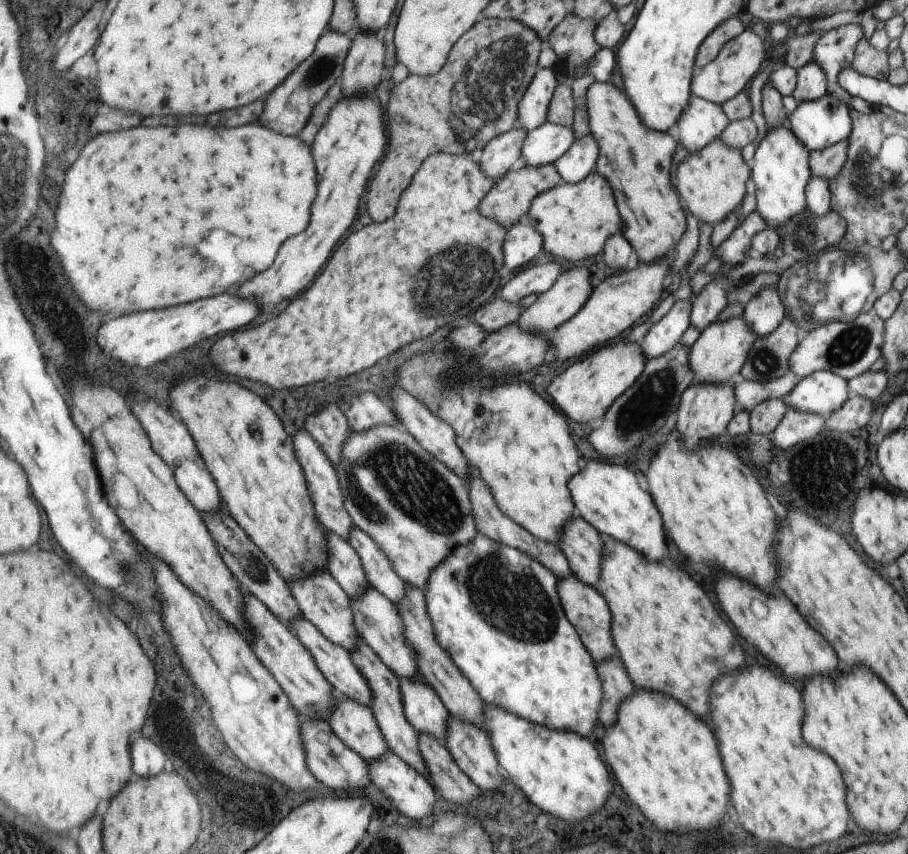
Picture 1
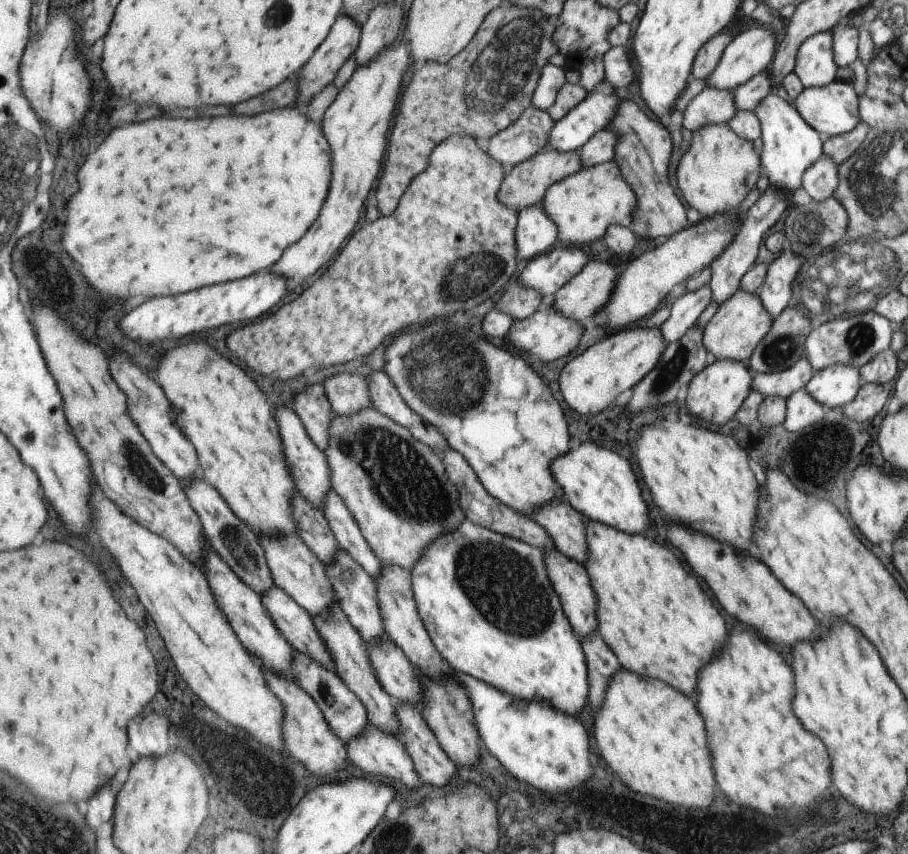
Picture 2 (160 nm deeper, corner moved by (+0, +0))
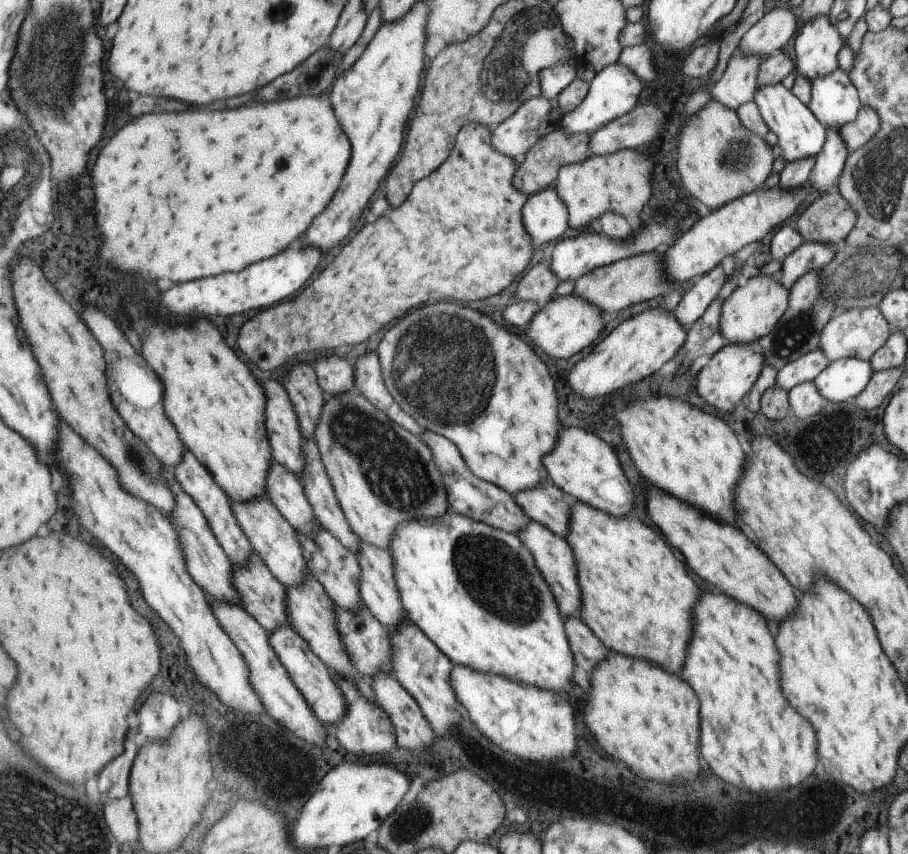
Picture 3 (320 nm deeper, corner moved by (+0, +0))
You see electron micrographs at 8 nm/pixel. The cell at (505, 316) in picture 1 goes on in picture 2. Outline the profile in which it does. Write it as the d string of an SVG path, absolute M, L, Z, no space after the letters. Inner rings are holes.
M517 280L502 293L495 308L520 321L533 316L539 310L539 306L543 302L543 295L536 288L522 285Z

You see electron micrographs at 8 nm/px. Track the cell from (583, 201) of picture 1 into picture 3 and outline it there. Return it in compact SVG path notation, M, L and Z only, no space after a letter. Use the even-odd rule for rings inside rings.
M623 149L604 155L592 155L583 162L565 165L561 169L555 188L558 190L559 196L565 201L568 212L568 226L571 229L570 233L587 230L590 220L599 218L600 214L607 211L620 214L625 218L629 214L637 214L651 196L651 192L649 192L651 166L653 166L653 162L651 162L647 152L638 149Z

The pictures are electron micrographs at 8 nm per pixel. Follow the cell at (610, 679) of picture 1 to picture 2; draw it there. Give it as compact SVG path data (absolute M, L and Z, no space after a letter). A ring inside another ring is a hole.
M596 631L586 634L579 640L585 654L588 682L588 700L591 708L599 708L609 678L619 670L619 662L613 652L603 644Z

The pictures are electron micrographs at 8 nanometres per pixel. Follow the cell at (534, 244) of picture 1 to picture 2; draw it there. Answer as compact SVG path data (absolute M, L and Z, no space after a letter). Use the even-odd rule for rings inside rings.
M543 203L521 209L516 228L519 258L533 258L559 245L559 233L559 225L548 215Z

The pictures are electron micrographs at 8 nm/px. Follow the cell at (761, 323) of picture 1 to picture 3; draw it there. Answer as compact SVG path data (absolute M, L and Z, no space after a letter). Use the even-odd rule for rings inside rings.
M802 241L793 252L781 260L778 279L789 289L802 274L824 268L828 262L831 262L833 254L835 254L835 247L829 243Z

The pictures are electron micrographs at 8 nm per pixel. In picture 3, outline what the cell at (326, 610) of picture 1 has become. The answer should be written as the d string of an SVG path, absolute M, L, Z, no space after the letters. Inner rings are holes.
M269 496L254 498L247 502L232 501L232 509L241 528L252 542L255 552L260 554L271 572L287 587L302 585L309 574L309 568L300 545L297 528L281 514Z

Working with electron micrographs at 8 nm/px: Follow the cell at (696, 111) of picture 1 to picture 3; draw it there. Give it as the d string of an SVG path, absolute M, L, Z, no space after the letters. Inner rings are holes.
M736 48L721 78L714 82L710 98L734 111L740 104L751 101L757 89L757 71L762 60L759 55L744 55Z

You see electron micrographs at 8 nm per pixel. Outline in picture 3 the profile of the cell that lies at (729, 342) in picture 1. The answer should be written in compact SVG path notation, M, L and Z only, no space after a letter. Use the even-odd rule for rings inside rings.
M758 273L747 279L744 286L735 287L723 300L720 333L729 343L750 343L769 334L771 327L785 312L790 289L780 283L778 275Z

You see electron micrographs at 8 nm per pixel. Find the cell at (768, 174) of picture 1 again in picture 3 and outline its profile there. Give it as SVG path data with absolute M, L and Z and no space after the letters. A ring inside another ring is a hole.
M781 83L763 85L754 92L753 102L757 105L759 114L769 131L777 137L777 145L774 149L776 155L781 155L785 163L805 158L815 157L820 152L823 140L826 140L825 130L819 124L816 116L792 93L784 88Z

